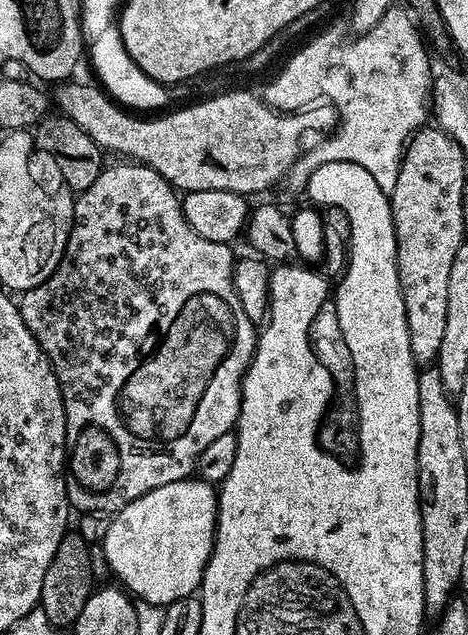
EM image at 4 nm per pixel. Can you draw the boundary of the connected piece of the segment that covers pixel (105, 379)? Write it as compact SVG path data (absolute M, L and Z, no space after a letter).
M123 160L120 163L120 166L108 165L104 168L97 176L97 180L75 198L75 221L71 223L71 235L67 241L67 247L63 253L62 260L57 264L55 271L40 286L32 290L22 291L21 297L17 302L29 332L33 332L37 344L41 344L45 356L51 361L51 367L57 376L59 387L61 388L61 396L65 404L65 420L67 421L67 499L70 500L72 507L76 511L108 510L108 512L114 512L125 508L125 504L135 502L141 496L151 494L153 488L174 486L182 478L192 477L195 461L199 459L201 452L205 452L205 448L209 448L209 444L213 444L213 440L217 440L217 436L225 436L236 429L239 421L239 409L243 403L243 377L247 375L247 370L251 367L251 358L255 355L255 344L257 341L256 323L251 322L249 316L245 316L245 308L241 308L241 300L237 300L237 292L233 286L233 268L235 267L235 259L237 257L236 251L231 251L232 247L226 242L205 240L205 236L197 236L197 232L193 232L189 220L185 220L185 212L183 211L180 195L175 187L170 186L157 171L143 165L142 162L134 160Z

